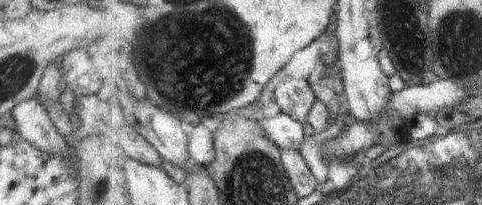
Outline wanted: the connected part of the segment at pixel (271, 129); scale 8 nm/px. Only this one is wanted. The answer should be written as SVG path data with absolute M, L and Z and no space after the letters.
M284 111L271 120L262 120L261 125L265 126L267 136L273 142L277 142L282 150L300 150L310 132L308 126L299 120L294 120Z

